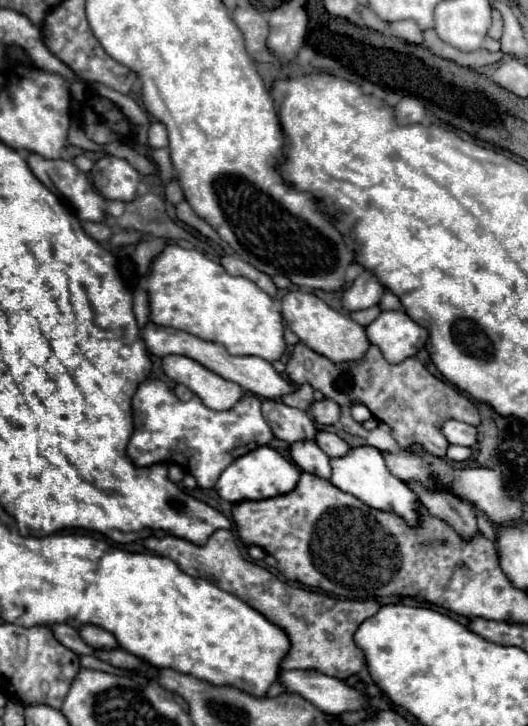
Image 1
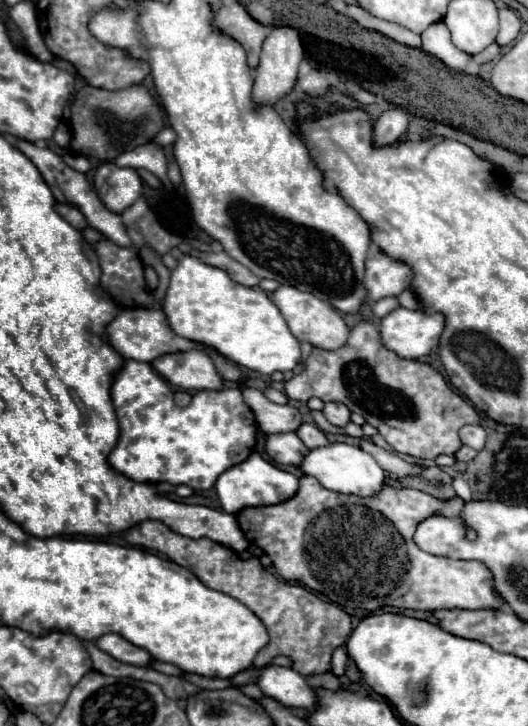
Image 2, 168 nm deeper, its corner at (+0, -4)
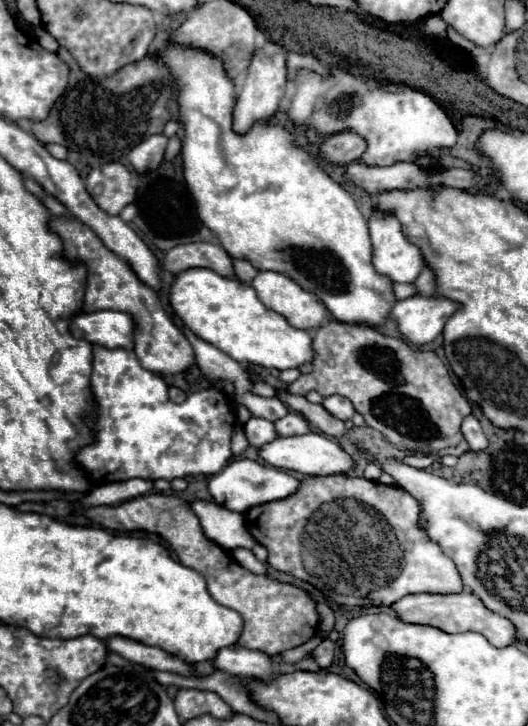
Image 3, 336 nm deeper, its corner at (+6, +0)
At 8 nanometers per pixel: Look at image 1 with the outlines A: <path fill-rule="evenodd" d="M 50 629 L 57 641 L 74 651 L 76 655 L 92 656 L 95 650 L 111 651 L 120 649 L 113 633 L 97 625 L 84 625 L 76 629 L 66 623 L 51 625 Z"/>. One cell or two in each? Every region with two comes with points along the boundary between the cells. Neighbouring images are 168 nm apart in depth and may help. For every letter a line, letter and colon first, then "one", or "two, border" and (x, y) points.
A: two, border (78, 629), (79, 635), (95, 649)

